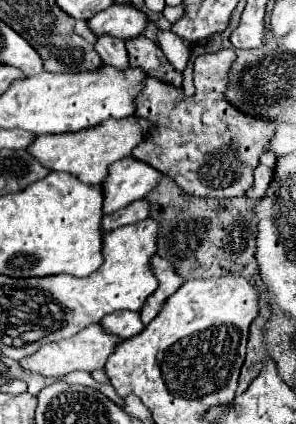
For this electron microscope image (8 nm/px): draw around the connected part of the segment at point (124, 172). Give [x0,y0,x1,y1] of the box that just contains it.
[101,157,159,213]

